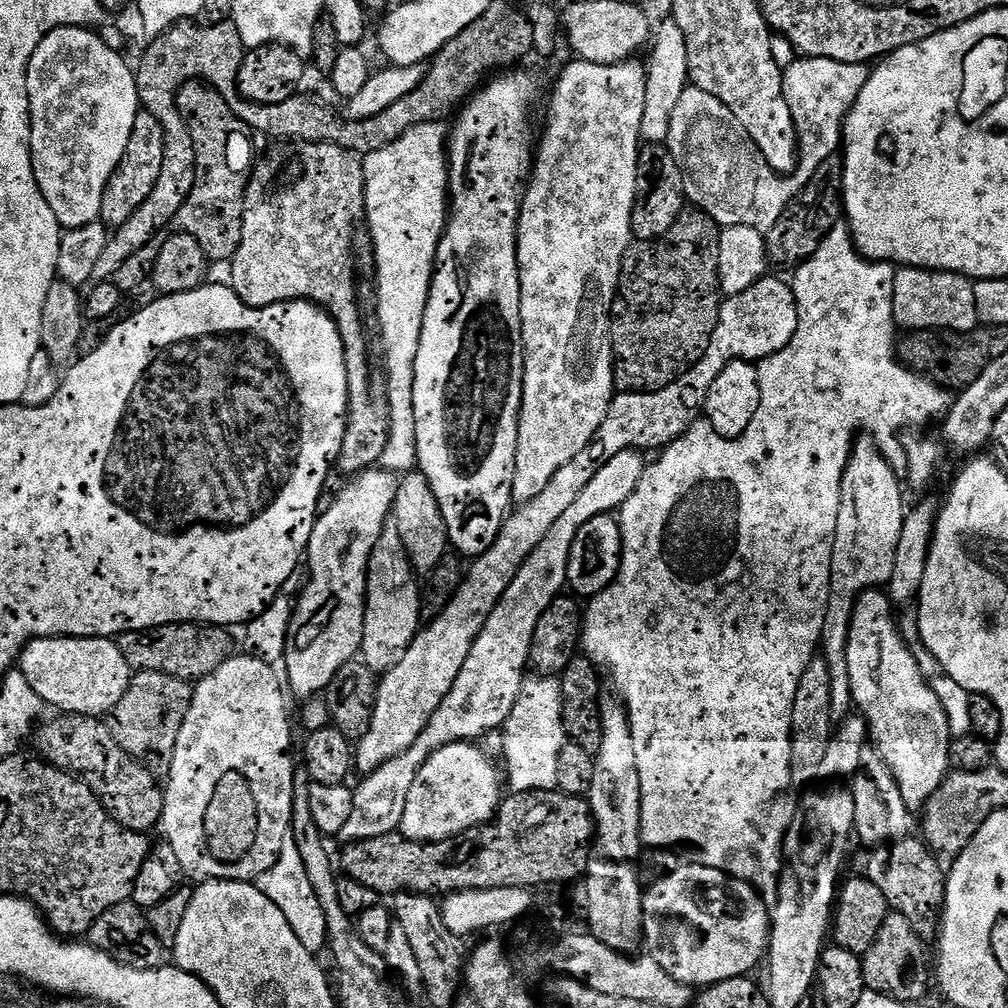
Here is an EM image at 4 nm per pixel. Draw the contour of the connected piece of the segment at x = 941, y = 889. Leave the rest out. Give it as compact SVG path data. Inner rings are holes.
M920 838L898 840L883 846L872 846L860 850L856 856L856 869L865 876L882 894L893 912L902 913L912 924L912 928L925 942L935 941L938 935L940 917L944 911L946 894L946 868L939 864L937 853Z

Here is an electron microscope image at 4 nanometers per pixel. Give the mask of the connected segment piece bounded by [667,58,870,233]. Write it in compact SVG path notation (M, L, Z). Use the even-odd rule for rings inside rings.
M797 58L783 69L784 97L792 111L798 137L798 159L796 168L791 174L772 171L766 158L762 158L762 150L758 150L750 134L746 134L742 122L738 122L734 114L730 114L730 106L714 98L714 94L706 94L706 90L689 86L678 101L678 106L674 106L672 111L667 143L681 165L697 164L700 168L709 168L712 171L712 180L685 179L685 197L691 203L693 200L696 203L693 205L710 217L714 223L720 225L721 229L750 226L757 228L759 232L767 233L768 229L774 226L774 222L782 218L788 205L807 186L810 178L814 178L814 170L818 170L818 166L822 166L826 158L837 155L844 134L844 120L849 110L856 105L856 99L862 86L866 86L869 71L868 64L843 64L826 58Z

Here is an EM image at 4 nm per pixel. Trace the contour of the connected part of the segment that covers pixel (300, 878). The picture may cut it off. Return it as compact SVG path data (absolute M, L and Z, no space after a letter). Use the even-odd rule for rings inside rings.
M292 829L285 833L278 861L270 870L259 876L256 885L278 906L282 914L285 914L291 929L294 930L298 940L302 942L302 946L305 946L306 950L310 950L312 955L317 955L321 949L324 950L327 947L328 931L326 930L325 915L317 895L314 894L310 878L307 877L306 866L303 865L302 856L298 853Z

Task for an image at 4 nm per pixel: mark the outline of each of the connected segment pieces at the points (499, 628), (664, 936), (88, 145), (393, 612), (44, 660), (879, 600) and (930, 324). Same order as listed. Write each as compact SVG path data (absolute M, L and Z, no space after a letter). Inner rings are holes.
M639 451L614 454L588 485L578 494L578 499L570 505L550 526L546 538L534 546L534 550L522 562L518 574L514 574L514 582L502 594L502 598L494 606L490 618L482 626L466 662L462 662L462 670L458 670L458 678L454 678L454 686L450 686L450 694L442 698L442 706L434 710L430 722L418 734L418 738L402 754L390 758L378 770L367 773L360 785L355 785L352 797L354 810L346 826L342 826L339 834L341 841L356 844L360 840L369 840L385 836L399 829L402 814L406 814L406 798L410 794L410 786L414 786L414 778L418 770L433 756L438 749L447 744L462 744L479 741L479 736L487 732L503 729L508 716L514 709L515 700L526 679L526 672L532 655L532 639L538 626L538 618L546 614L546 610L555 602L557 596L565 591L568 583L568 567L570 566L570 546L574 546L574 538L578 538L578 530L590 522L590 518L598 518L615 513L634 494L638 482L646 467Z
M692 862L689 865L662 877L652 889L645 891L644 935L647 943L656 947L656 961L670 978L693 986L717 984L752 974L759 964L761 967L768 951L768 935L772 932L769 905L745 880L733 880L722 870L705 868L703 864Z
M108 22L99 32L100 37L94 34L95 31L86 28L55 28L38 44L27 67L31 158L35 180L60 226L66 230L90 225L99 219L106 182L125 154L134 118L140 111L135 71L131 63L128 64L117 53L124 46L123 30Z
M394 526L386 527L378 538L378 546L370 554L368 563L368 593L364 599L364 633L360 643L359 655L362 662L371 672L383 674L389 672L395 664L402 662L406 650L412 644L412 639L422 627L420 606L422 603L422 588L416 585L417 573L408 559L402 538Z
M47 636L41 640L31 640L23 652L20 653L18 661L18 670L26 678L26 682L30 682L30 686L34 686L34 692L38 694L38 698L42 698L45 705L49 709L57 708L55 711L60 714L71 714L73 716L94 716L104 718L111 713L114 706L118 706L118 698L122 698L122 694L126 694L126 690L130 686L134 675L132 667L126 662L126 658L122 654L119 643L115 639L105 638L103 636Z
M873 590L864 593L856 602L856 609L852 612L852 629L848 635L848 669L850 670L850 690L852 691L853 705L858 709L859 715L863 716L868 722L868 735L871 743L874 745L880 756L886 762L886 766L890 766L890 770L894 774L894 778L898 782L898 790L902 790L902 798L906 798L906 802L910 806L917 806L916 804L923 805L929 796L935 794L938 786L942 786L942 782L948 776L952 768L952 732L951 724L948 723L947 712L943 708L942 702L939 700L938 695L929 684L929 679L924 677L922 670L919 669L920 660L918 656L908 649L908 644L899 636L900 628L896 625L896 620L892 617L894 605L888 598L887 591Z
M901 267L894 278L892 319L909 333L972 332L980 324L978 306L974 306L974 283L958 272Z

